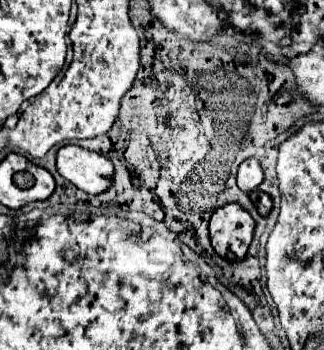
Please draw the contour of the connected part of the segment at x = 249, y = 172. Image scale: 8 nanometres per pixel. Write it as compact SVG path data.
M255 158L245 160L245 162L239 166L239 172L237 172L237 186L239 186L243 192L251 192L251 190L255 190L261 182L263 182L263 170L261 170L259 162L257 162Z

